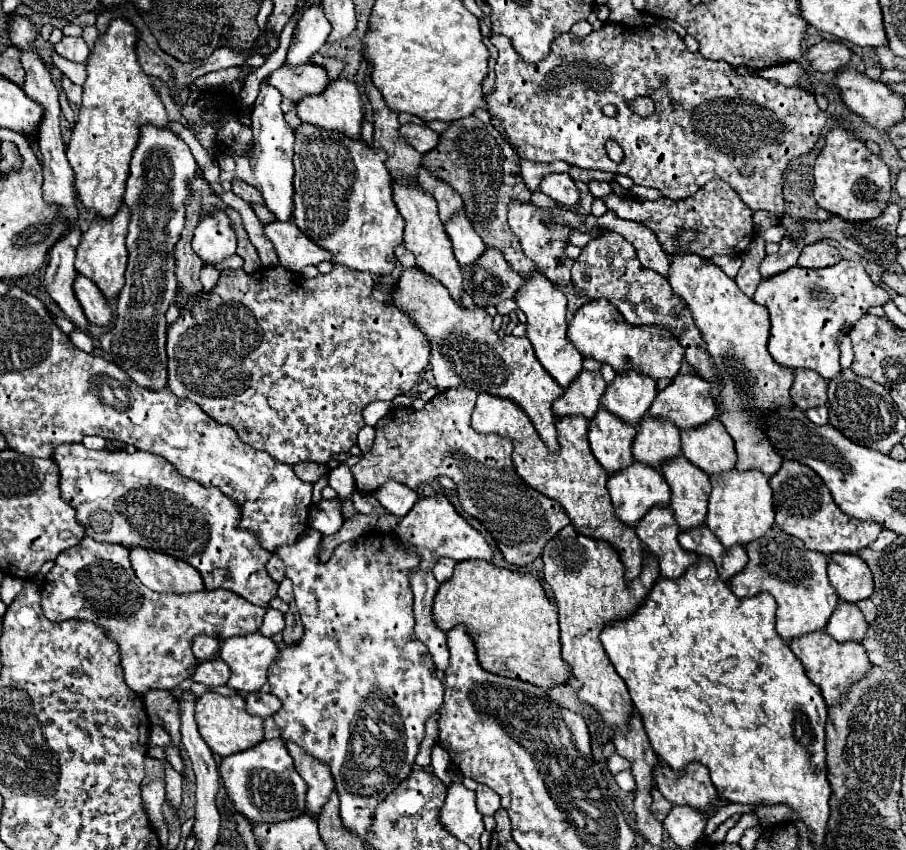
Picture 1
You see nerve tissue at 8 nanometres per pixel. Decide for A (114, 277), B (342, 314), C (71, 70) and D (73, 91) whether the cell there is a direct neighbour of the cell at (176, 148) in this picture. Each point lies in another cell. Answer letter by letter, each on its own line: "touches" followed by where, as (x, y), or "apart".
A: touches (126, 251)
B: touches (166, 356)
C: apart
D: apart

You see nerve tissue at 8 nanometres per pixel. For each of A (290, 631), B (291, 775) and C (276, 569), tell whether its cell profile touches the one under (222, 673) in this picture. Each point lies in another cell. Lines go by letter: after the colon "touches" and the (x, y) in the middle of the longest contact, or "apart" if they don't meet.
A: apart
B: apart
C: apart

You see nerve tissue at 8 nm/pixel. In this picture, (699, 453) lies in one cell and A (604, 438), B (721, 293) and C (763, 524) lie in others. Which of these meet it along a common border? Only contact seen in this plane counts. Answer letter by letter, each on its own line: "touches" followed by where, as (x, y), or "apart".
A: apart
B: touches (732, 440)
C: touches (722, 471)

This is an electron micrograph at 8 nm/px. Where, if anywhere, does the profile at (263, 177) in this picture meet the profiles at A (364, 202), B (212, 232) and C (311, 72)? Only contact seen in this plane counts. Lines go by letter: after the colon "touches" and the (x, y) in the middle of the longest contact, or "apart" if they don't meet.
A: touches (294, 173)
B: apart
C: touches (274, 87)

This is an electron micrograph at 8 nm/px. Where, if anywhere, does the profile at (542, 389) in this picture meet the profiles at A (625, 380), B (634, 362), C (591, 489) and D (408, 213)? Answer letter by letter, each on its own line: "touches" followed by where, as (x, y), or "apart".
A: apart
B: apart
C: touches (530, 420)
D: touches (439, 283)

